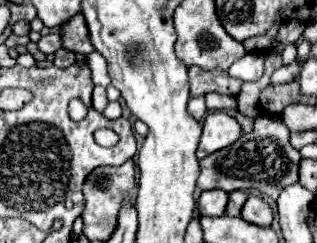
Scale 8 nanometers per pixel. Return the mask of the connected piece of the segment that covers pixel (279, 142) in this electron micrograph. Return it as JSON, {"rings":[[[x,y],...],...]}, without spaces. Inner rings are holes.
{"rings":[[[260,113],[254,121],[250,133],[242,135],[232,145],[204,157],[200,161],[200,177],[198,187],[206,189],[224,189],[224,191],[260,191],[274,201],[280,191],[298,181],[298,165],[300,153],[290,145],[290,131],[280,121],[280,117],[272,117],[268,113]]]}

